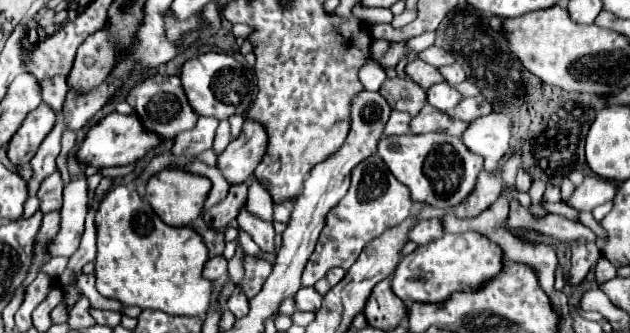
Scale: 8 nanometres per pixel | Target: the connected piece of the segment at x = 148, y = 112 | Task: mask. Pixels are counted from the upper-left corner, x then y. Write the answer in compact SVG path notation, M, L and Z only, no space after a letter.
M156 74L156 76L150 76L150 78L142 80L130 90L130 94L126 96L126 102L142 118L142 124L150 132L154 132L162 138L176 138L180 132L192 130L196 126L196 120L198 120L198 114L194 114L178 76L160 76L160 74Z

